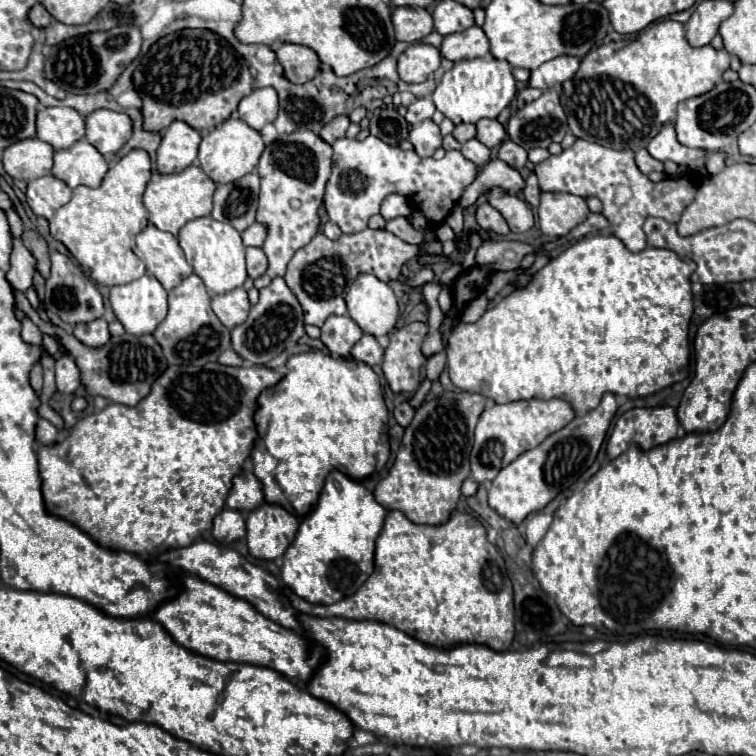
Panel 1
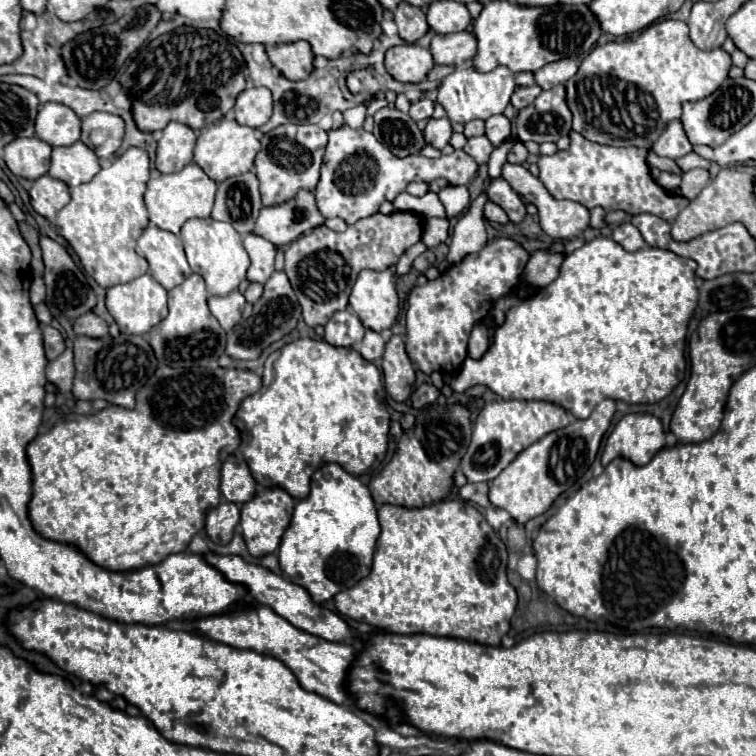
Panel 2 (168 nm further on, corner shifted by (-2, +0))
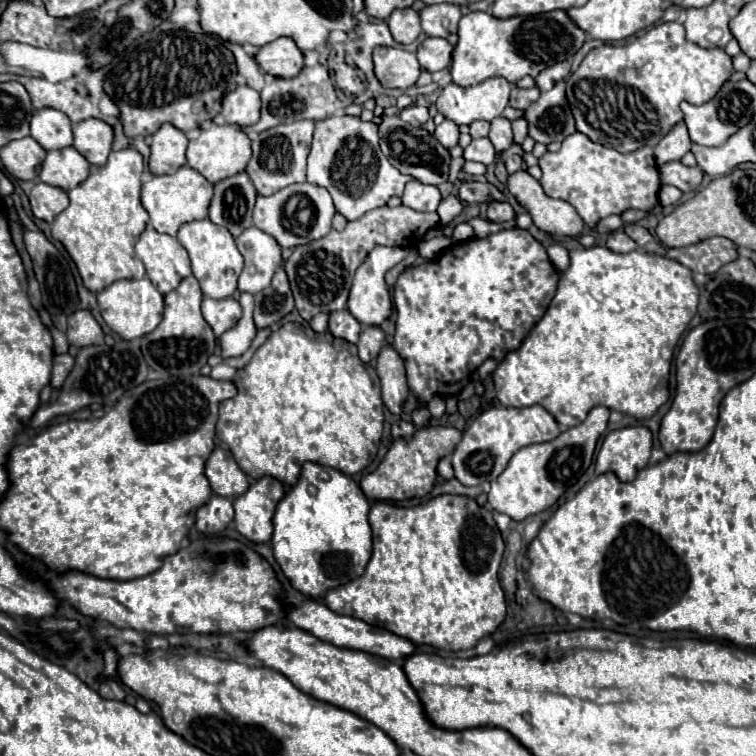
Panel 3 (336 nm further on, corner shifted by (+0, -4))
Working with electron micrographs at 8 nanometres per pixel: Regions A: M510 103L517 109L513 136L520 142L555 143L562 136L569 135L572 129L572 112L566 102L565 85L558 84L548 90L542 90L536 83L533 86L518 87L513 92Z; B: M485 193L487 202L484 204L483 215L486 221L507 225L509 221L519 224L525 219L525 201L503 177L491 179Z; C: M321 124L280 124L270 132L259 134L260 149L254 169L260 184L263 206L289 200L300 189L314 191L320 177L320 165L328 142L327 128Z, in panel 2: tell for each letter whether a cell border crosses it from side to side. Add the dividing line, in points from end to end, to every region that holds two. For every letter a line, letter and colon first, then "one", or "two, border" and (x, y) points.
A: two, border (542, 90), (530, 103), (517, 111)
B: two, border (487, 199), (494, 201), (510, 220)
C: one

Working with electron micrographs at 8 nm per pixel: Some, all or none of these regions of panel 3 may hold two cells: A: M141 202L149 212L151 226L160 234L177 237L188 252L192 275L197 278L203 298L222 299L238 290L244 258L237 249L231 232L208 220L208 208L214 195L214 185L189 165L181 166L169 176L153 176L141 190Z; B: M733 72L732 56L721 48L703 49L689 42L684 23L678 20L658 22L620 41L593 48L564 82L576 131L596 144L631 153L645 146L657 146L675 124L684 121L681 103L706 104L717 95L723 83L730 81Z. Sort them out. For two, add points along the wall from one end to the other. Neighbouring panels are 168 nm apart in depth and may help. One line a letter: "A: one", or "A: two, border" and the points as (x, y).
A: two, border (207, 219), (187, 221), (178, 229), (177, 236)
B: one

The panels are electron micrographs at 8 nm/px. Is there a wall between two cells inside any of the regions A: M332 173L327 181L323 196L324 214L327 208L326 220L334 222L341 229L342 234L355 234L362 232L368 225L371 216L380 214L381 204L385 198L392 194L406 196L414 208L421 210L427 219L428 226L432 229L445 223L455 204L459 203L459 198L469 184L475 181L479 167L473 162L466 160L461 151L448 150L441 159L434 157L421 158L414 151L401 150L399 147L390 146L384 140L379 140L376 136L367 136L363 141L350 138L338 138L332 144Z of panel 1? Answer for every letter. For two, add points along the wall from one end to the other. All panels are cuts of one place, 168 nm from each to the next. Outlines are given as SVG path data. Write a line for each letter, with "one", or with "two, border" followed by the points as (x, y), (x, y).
A: one

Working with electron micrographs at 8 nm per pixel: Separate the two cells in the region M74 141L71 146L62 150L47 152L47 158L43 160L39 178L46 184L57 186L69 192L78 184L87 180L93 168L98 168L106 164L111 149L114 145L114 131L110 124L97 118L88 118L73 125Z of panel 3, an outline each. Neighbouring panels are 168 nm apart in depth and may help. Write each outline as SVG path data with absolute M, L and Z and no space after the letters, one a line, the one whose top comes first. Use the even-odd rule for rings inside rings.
M88 118L73 125L72 146L93 166L106 164L114 145L114 131L110 124L97 118Z
M72 145L62 150L47 152L39 178L46 184L69 192L87 180L93 166Z

